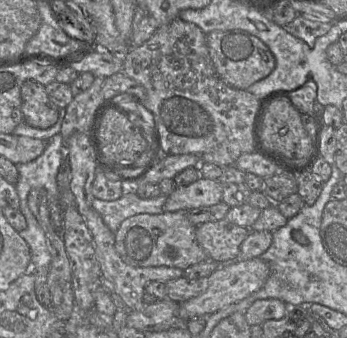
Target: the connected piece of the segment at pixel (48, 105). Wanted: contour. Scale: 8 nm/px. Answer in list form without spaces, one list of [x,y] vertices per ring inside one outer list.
[[[26,80],[21,86],[23,121],[31,127],[48,129],[58,120],[57,105],[47,94],[44,85]]]

